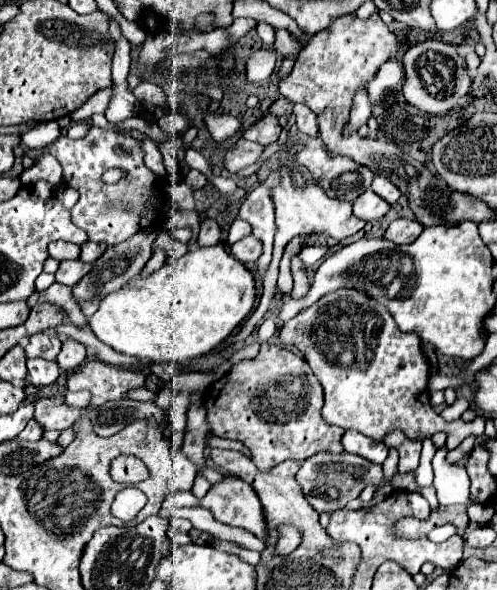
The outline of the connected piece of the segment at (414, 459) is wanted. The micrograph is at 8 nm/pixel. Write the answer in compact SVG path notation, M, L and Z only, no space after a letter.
M387 435L385 439L387 445L395 447L399 451L399 473L411 473L417 469L419 465L422 442L407 441L403 439L403 435Z

